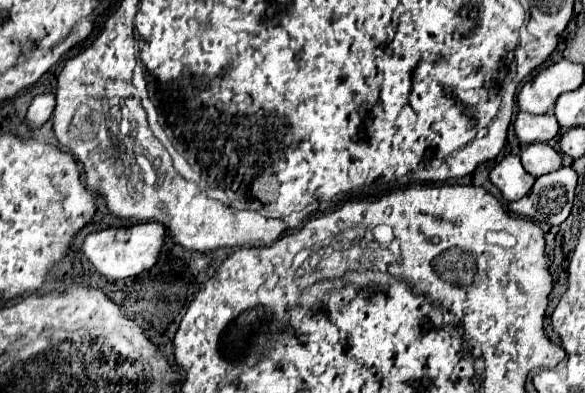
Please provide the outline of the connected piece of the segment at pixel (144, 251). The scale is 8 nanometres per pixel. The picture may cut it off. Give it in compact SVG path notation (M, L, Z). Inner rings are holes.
M149 221L149 223L137 223L131 227L111 227L103 231L95 231L87 235L85 239L85 257L93 263L93 267L109 277L109 279L125 279L125 277L135 277L145 269L151 269L165 243L165 227L161 223Z

